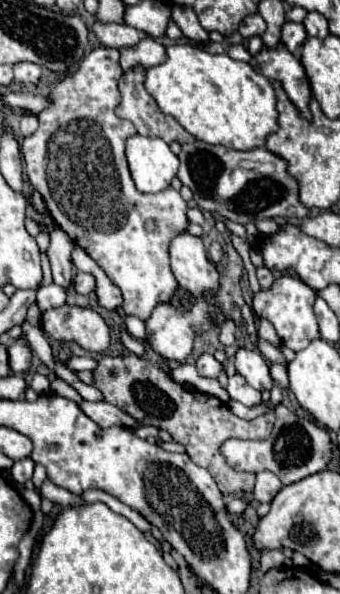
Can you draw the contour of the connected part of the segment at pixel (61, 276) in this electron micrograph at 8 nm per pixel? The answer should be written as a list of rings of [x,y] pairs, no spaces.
[[[55,228],[51,234],[51,244],[47,250],[47,256],[51,260],[51,270],[53,270],[53,282],[59,284],[61,288],[69,288],[73,284],[71,276],[71,252],[75,248],[73,240],[59,228]]]

